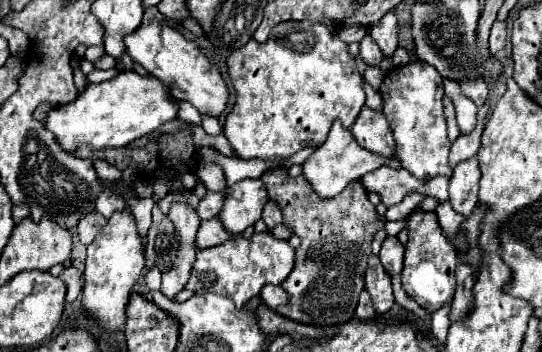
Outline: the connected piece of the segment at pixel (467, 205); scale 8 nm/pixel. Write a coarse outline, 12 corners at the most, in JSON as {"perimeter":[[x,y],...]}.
{"perimeter":[[476,156],[450,178],[450,204],[466,218],[478,204]]}

